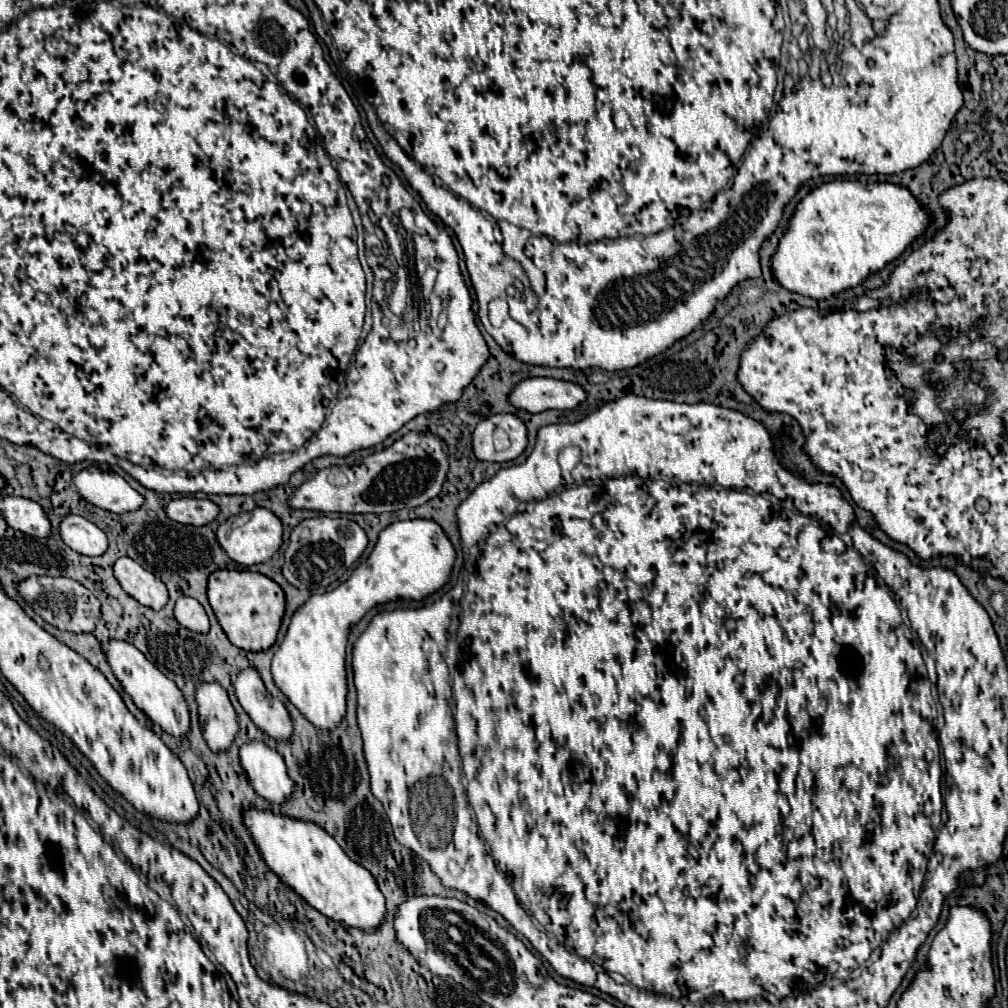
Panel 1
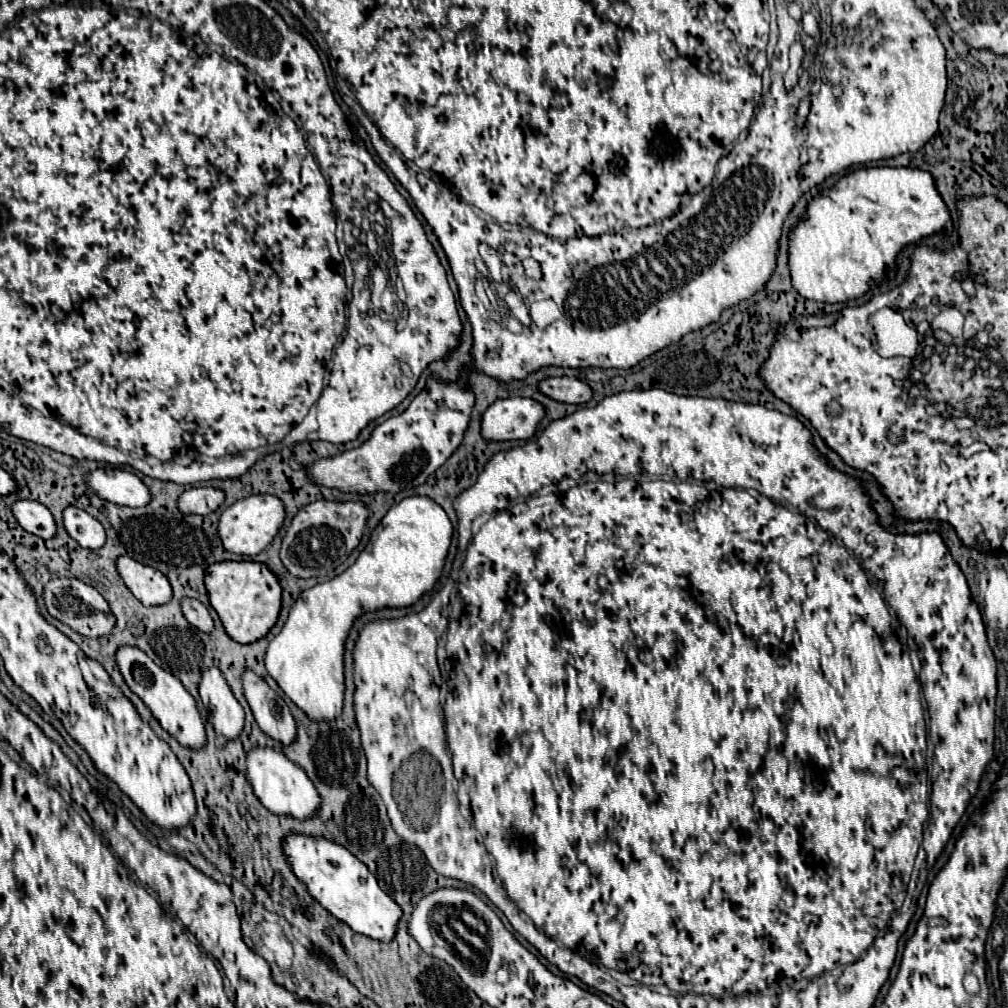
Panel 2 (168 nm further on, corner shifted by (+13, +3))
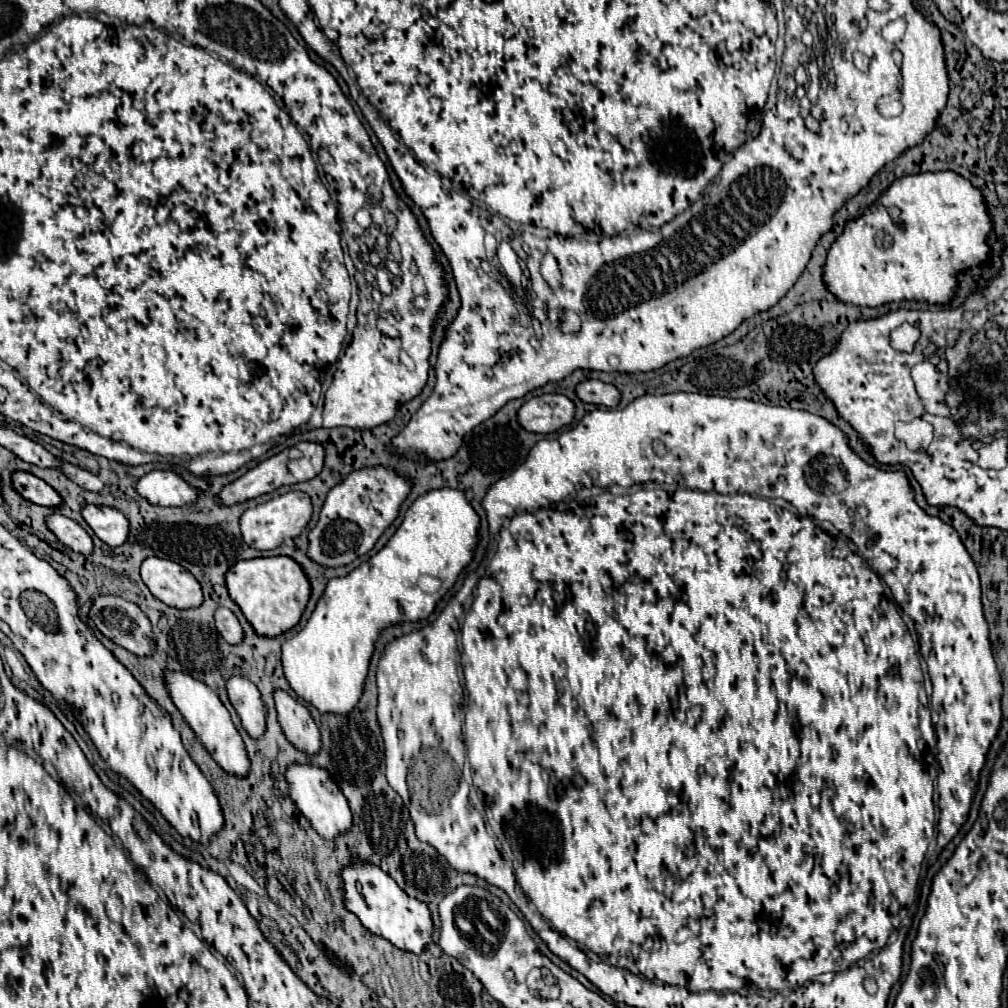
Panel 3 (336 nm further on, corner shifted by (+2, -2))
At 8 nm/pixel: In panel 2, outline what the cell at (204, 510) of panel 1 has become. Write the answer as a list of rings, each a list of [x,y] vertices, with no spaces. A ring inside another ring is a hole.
[[[197,487],[197,489],[187,489],[179,501],[177,507],[183,515],[207,515],[215,511],[223,503],[225,495],[219,489],[207,489],[207,487]]]

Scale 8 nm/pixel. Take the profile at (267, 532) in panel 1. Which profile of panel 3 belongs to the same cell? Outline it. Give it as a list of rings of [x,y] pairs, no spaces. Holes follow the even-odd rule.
[[[286,492],[256,508],[248,508],[240,518],[240,528],[246,544],[258,550],[278,548],[286,538],[296,538],[312,518],[312,502],[306,492]]]

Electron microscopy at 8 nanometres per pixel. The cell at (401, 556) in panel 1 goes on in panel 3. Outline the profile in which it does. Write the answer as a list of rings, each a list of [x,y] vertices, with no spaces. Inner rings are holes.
[[[438,488],[416,498],[404,516],[404,522],[386,542],[386,546],[380,552],[376,552],[372,558],[362,562],[358,568],[354,568],[350,574],[332,578],[326,584],[326,590],[318,600],[316,610],[310,616],[308,624],[294,638],[282,644],[282,666],[292,690],[306,702],[314,704],[320,712],[342,712],[342,714],[350,712],[350,708],[354,708],[354,704],[358,704],[362,696],[368,664],[374,652],[374,644],[380,636],[380,630],[386,630],[388,626],[400,622],[424,620],[434,612],[436,602],[454,586],[458,574],[472,562],[474,548],[478,542],[478,528],[480,528],[480,516],[472,508],[464,490]],[[424,574],[442,580],[438,592],[426,594],[418,588],[418,578]]]

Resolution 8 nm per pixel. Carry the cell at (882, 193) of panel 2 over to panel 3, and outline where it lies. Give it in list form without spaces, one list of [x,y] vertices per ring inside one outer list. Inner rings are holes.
[[[952,170],[922,172],[922,176],[902,176],[902,180],[890,184],[890,188],[878,196],[878,202],[860,218],[846,222],[844,232],[830,246],[824,266],[824,282],[838,300],[856,306],[874,308],[902,300],[950,304],[958,290],[958,274],[968,268],[988,264],[990,232],[992,218],[988,214],[984,196],[968,178]]]

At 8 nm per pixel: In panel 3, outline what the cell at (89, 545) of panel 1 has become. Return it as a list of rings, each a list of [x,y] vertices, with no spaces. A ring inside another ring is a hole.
[[[86,504],[82,508],[82,516],[94,530],[94,534],[108,546],[122,546],[126,542],[130,532],[130,522],[120,510],[110,506]]]

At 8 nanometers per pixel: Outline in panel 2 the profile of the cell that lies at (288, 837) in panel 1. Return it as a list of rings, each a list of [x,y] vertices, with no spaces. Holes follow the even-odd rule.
[[[291,833],[283,839],[281,851],[289,869],[307,887],[309,895],[333,917],[349,925],[355,933],[367,935],[371,939],[387,941],[395,935],[395,925],[401,919],[399,905],[385,891],[381,891],[375,875],[369,873],[369,869],[345,847],[323,837]]]

